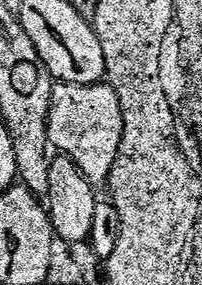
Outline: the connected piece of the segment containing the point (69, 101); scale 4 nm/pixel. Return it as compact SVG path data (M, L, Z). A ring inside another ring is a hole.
M55 83L52 106L48 118L50 143L67 156L95 186L105 185L118 162L118 151L124 134L124 118L120 98L109 83L64 84Z

